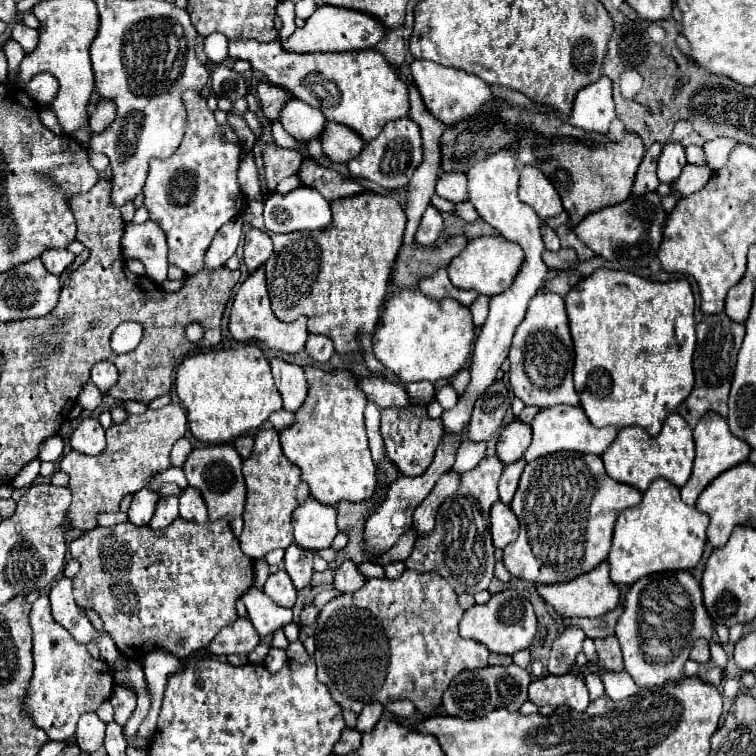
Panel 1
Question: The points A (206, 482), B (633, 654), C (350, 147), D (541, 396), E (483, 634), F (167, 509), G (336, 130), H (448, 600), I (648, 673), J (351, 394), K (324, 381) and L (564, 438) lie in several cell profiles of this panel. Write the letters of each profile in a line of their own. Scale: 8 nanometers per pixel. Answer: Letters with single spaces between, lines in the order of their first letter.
A
B I
C G
D
E
F
H
J K
L

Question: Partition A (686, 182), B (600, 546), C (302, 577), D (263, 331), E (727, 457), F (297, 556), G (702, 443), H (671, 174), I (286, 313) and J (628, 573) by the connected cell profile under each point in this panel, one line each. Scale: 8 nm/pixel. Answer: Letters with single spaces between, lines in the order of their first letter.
A
B
C F
D
E G
H
I
J

